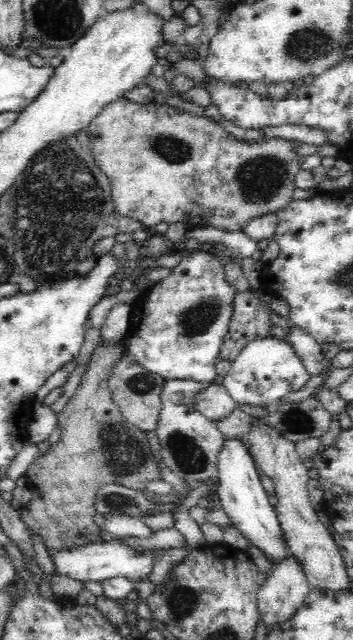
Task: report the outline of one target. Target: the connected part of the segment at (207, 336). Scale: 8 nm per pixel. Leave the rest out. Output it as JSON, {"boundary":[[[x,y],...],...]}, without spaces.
{"boundary":[[[201,249],[189,250],[181,256],[180,263],[171,268],[170,273],[152,285],[134,301],[131,311],[131,324],[125,334],[126,354],[131,360],[151,370],[165,380],[194,380],[211,382],[217,371],[215,364],[219,359],[223,338],[229,330],[233,316],[233,306],[238,291],[225,275],[225,265],[213,253]]]}

